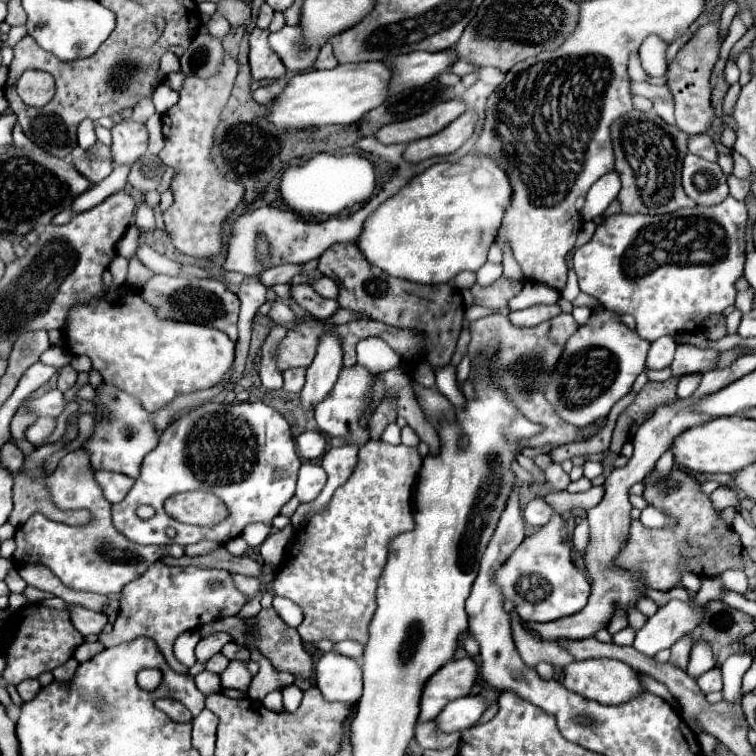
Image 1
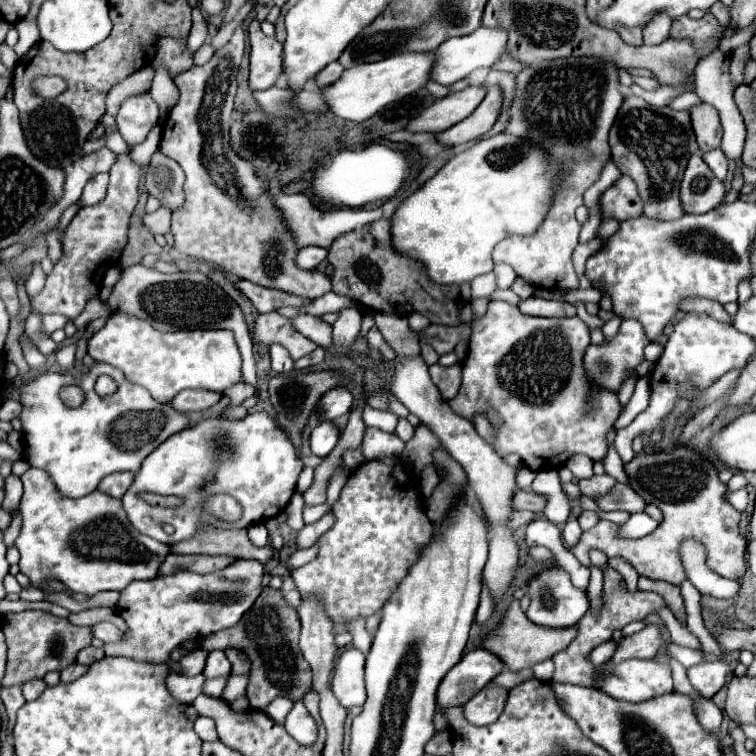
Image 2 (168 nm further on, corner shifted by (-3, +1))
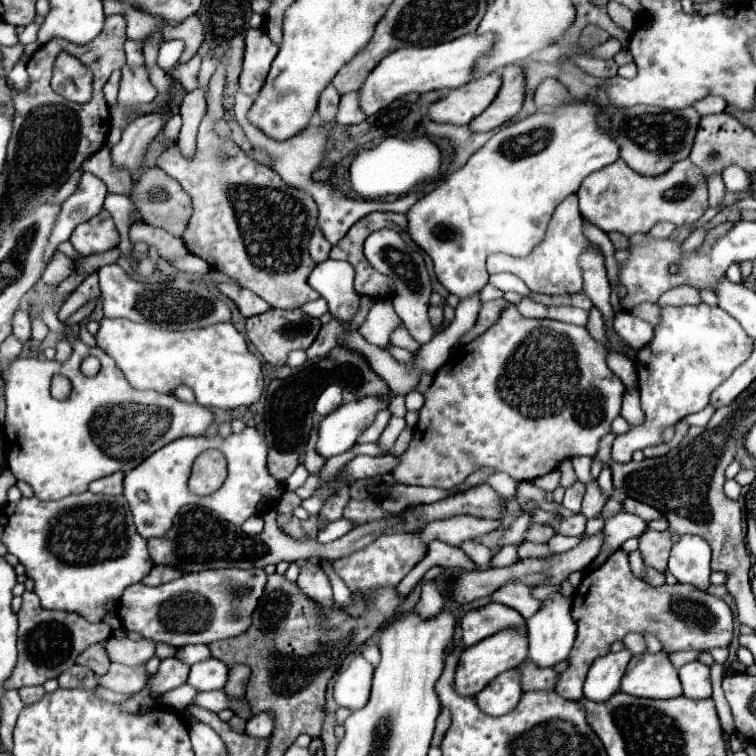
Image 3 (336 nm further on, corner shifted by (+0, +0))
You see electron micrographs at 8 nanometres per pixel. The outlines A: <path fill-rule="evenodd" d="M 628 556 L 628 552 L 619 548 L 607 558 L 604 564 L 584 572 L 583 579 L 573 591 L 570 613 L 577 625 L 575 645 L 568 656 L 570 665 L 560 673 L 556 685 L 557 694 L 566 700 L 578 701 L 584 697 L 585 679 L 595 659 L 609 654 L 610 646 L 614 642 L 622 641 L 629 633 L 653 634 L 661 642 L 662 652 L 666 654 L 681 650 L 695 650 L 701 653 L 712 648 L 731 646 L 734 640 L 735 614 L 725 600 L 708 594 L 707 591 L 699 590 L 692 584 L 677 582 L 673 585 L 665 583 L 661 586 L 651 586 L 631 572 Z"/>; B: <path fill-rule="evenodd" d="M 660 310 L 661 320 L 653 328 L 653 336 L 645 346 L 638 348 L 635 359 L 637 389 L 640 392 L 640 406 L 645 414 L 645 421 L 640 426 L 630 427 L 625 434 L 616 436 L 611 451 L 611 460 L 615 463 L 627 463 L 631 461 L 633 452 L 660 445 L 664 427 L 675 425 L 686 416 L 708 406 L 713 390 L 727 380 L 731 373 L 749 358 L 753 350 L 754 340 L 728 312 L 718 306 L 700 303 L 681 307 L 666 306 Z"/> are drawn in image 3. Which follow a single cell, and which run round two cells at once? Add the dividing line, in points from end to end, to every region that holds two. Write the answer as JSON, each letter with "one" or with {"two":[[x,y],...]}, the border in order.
{"A":"one","B":"one"}

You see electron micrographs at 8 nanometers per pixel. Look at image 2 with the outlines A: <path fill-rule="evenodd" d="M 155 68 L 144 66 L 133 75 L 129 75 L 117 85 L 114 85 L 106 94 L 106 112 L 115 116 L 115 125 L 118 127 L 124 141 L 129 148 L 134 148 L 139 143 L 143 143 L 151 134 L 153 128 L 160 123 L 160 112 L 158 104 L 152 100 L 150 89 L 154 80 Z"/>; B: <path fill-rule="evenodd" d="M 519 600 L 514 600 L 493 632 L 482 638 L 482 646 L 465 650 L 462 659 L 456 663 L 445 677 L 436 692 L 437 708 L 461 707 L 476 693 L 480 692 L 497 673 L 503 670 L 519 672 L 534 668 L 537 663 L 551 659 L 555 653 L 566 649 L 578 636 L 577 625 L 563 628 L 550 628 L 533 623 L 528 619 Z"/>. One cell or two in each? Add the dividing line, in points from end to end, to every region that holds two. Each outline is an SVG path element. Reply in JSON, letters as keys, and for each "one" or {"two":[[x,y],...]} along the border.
{"A":{"two":[[149,92],[146,91],[130,96],[119,107],[116,115]]},"B":{"two":[[482,647],[493,652],[499,658],[503,669]]}}

